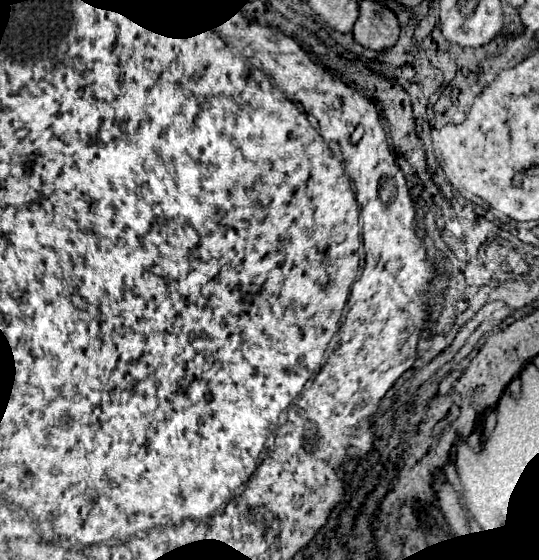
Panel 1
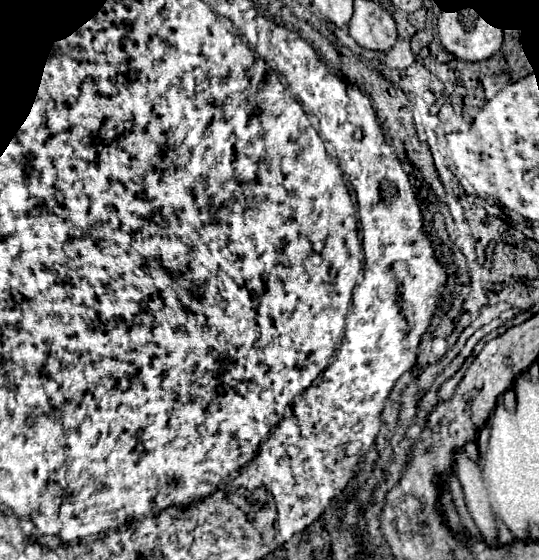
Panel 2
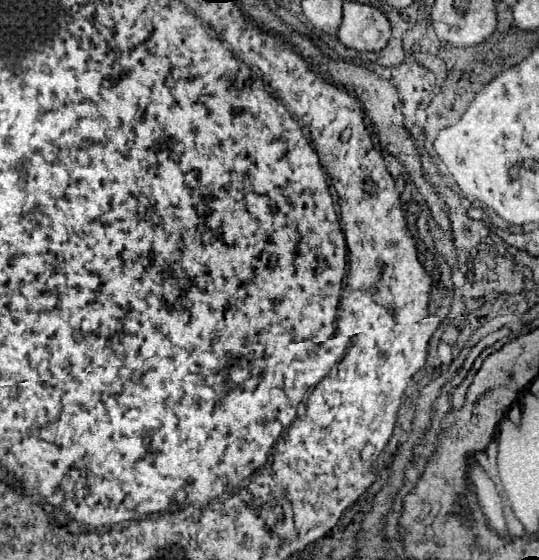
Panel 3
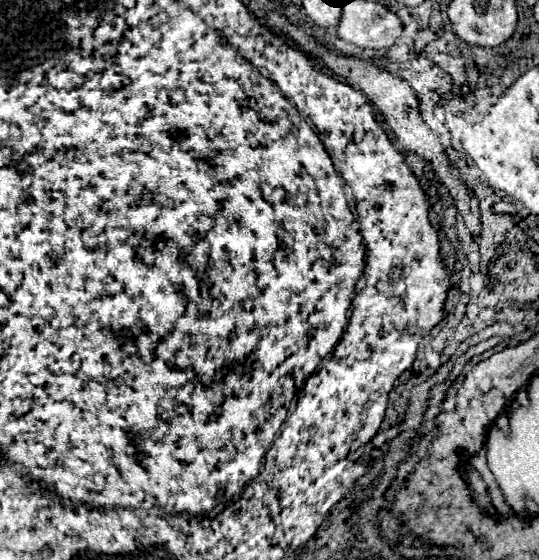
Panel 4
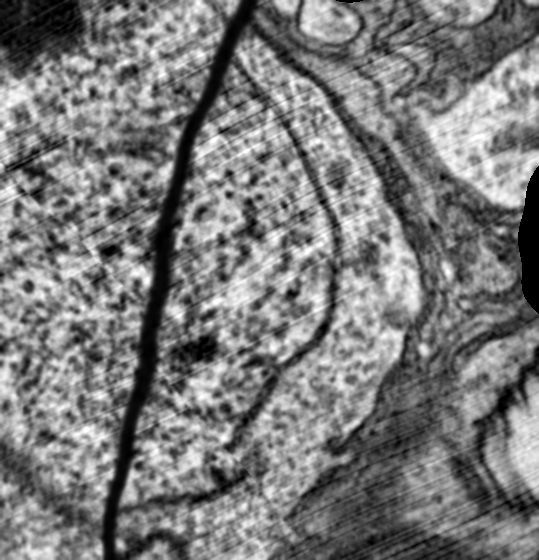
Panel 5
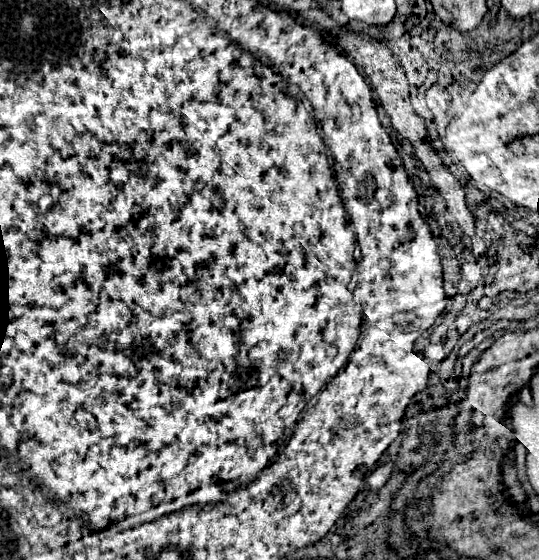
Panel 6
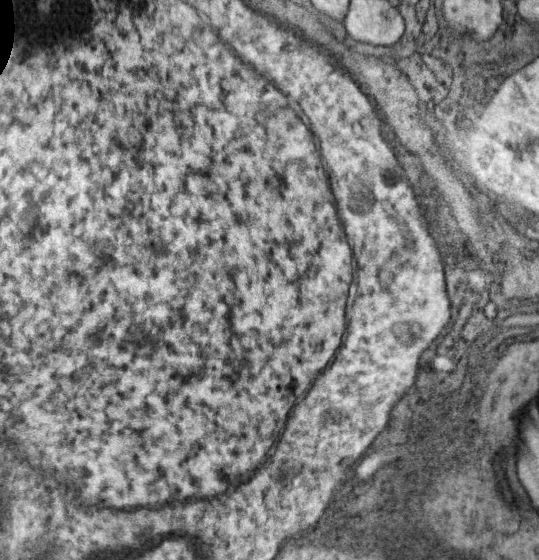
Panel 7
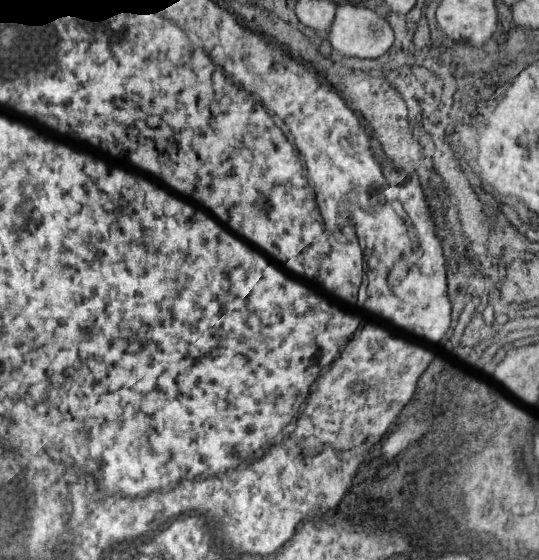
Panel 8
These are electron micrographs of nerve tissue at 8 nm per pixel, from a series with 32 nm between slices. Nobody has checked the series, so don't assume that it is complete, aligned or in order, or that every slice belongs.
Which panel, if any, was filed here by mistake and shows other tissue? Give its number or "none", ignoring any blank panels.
none

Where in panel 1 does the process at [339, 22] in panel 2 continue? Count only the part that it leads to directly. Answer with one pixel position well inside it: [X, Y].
[339, 11]

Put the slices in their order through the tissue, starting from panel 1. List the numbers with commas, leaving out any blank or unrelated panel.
1, 2, 3, 4, 5, 6, 7, 8

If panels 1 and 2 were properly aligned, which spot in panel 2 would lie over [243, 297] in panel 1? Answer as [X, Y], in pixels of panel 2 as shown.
[251, 294]

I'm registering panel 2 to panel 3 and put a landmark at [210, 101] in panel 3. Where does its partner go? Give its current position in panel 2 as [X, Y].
[226, 102]

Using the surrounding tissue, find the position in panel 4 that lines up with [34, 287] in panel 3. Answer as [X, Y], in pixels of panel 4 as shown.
[36, 281]

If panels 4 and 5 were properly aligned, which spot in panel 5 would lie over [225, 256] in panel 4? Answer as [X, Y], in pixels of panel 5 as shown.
[188, 247]

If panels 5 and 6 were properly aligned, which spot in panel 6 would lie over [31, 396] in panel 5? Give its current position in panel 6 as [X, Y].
[10, 400]

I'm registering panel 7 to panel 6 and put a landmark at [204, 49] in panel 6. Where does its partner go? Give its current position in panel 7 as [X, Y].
[207, 55]

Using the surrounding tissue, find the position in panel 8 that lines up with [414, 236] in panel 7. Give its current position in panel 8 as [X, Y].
[421, 239]

